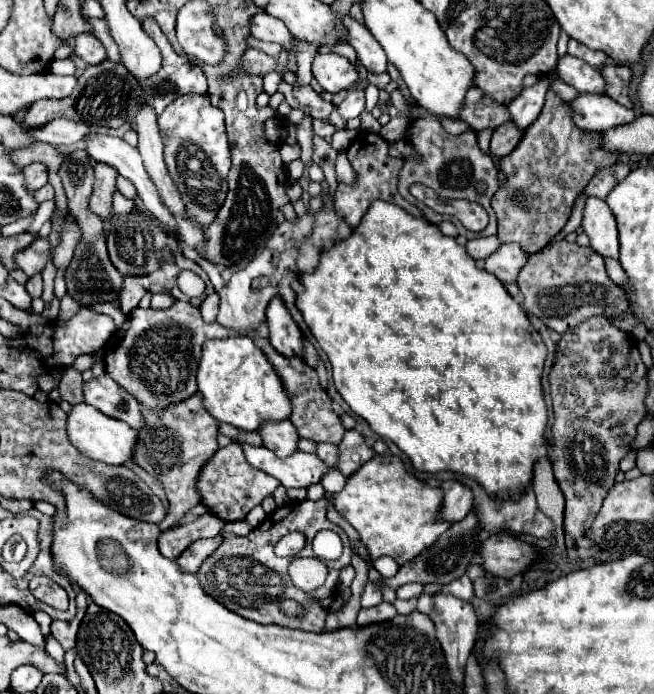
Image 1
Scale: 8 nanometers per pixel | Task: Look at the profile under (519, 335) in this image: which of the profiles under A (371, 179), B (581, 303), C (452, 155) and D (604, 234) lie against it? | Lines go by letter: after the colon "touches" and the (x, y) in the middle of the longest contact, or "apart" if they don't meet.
A: touches (388, 202)
B: touches (525, 310)
C: touches (430, 221)
D: apart

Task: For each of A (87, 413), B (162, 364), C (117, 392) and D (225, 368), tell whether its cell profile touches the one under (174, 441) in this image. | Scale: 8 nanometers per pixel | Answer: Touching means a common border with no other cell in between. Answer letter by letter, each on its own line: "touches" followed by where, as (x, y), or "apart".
A: touches (134, 445)
B: touches (169, 404)
C: touches (142, 417)
D: touches (206, 409)

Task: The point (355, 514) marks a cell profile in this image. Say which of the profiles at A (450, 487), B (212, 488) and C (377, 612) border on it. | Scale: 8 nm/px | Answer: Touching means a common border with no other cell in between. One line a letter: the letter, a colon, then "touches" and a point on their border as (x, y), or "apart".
A: touches (439, 509)
B: apart
C: apart

